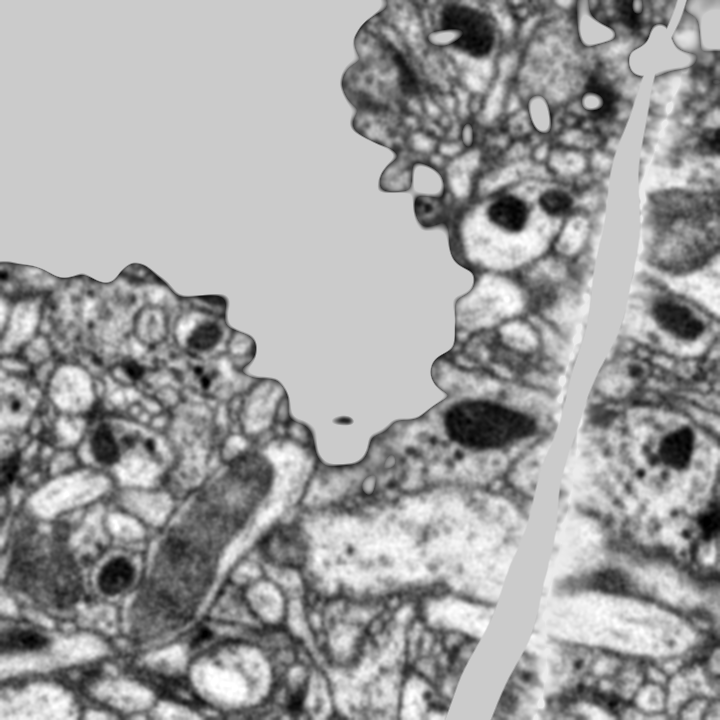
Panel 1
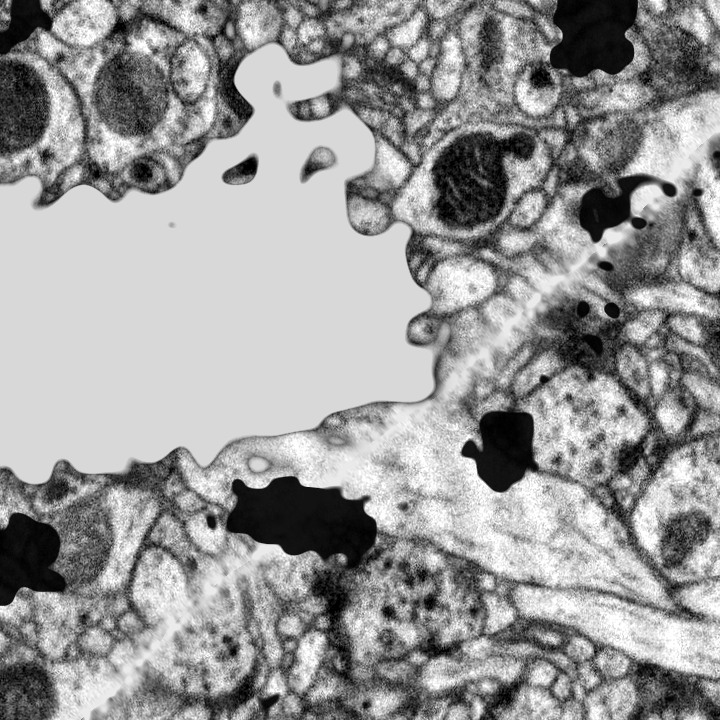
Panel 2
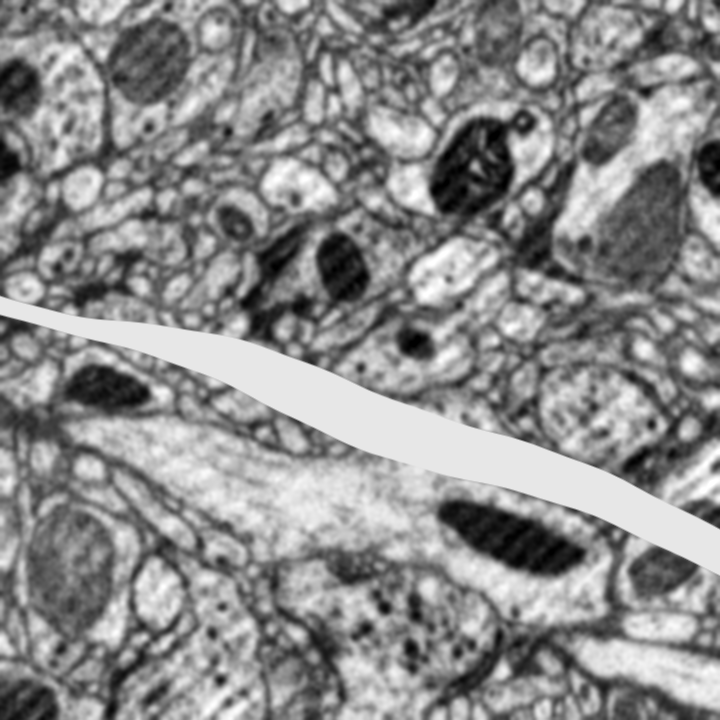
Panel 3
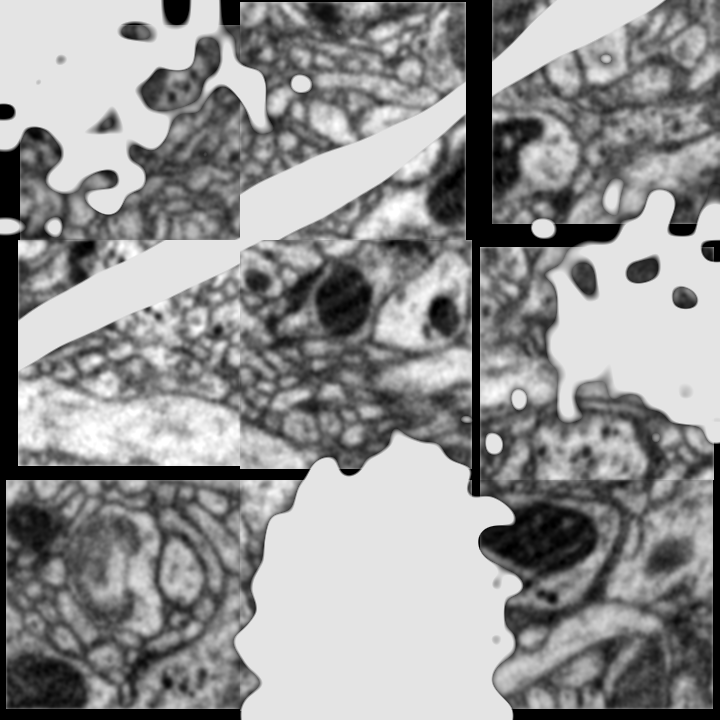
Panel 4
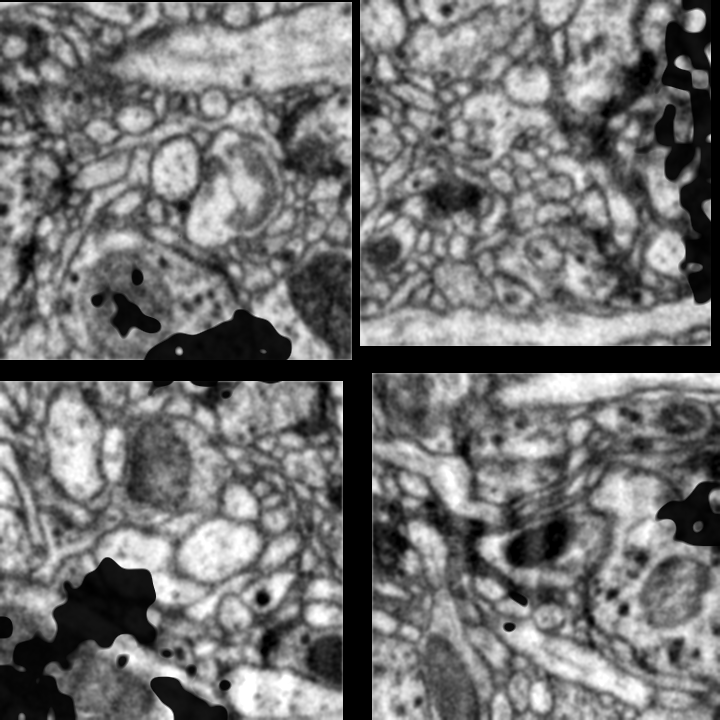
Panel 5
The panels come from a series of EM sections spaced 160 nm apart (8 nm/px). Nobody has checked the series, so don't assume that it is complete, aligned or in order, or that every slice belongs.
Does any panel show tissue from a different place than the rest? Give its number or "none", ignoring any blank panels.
none

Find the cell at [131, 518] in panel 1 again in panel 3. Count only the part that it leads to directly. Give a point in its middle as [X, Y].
[91, 467]

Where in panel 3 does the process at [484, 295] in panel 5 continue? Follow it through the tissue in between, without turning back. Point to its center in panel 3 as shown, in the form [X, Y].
[224, 271]

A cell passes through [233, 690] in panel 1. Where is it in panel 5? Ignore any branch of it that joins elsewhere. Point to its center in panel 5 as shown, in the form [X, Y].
[174, 168]

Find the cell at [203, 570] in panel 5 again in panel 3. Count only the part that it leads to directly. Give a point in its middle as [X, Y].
[397, 135]

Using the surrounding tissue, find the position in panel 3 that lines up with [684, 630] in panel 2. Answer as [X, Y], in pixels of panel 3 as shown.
[654, 657]

